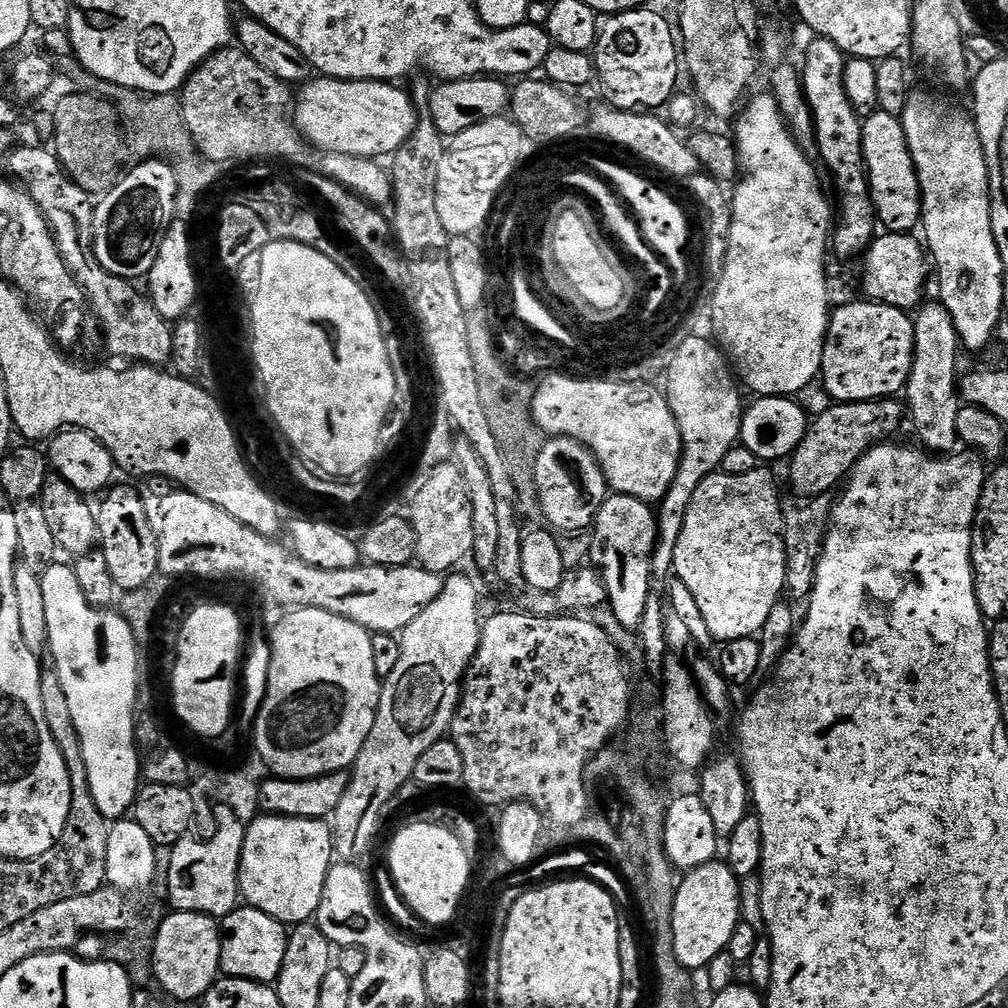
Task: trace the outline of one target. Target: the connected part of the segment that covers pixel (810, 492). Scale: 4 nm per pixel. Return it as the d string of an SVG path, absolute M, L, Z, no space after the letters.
M896 398L867 400L861 404L833 403L828 412L809 423L807 434L790 457L793 490L803 498L831 493L835 484L839 485L856 467L864 453L895 437L892 435L899 430L900 419L905 416L905 405Z

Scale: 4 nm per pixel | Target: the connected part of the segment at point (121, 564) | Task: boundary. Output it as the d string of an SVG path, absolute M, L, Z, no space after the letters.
M117 483L103 493L104 501L98 504L96 521L100 531L99 547L106 554L110 574L117 589L129 592L138 586L146 586L150 578L160 572L160 551L150 518L146 518L146 506L141 489Z

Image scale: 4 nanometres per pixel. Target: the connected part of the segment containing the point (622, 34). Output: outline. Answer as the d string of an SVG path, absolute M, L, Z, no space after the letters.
M647 7L619 12L607 17L601 25L594 49L597 79L603 85L602 92L605 101L614 108L624 111L658 110L665 107L675 95L679 74L678 57L674 50L672 32L667 22Z

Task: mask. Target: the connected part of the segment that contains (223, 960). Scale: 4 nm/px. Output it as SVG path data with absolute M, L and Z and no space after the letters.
M240 906L223 917L220 945L220 970L225 977L271 985L280 977L282 962L286 958L288 932L285 925L270 918L270 914L262 914L262 910L257 908Z

